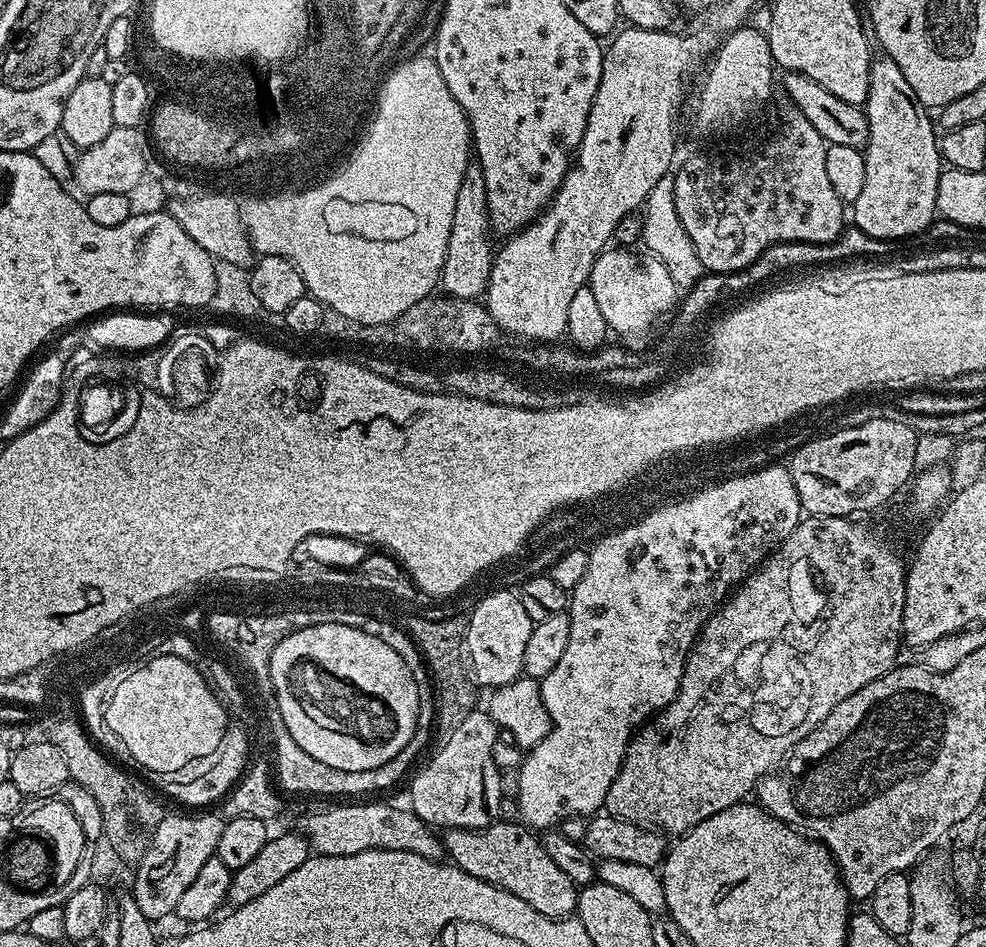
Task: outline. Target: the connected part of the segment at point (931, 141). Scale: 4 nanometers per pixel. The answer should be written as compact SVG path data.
M883 54L872 61L868 101L862 107L868 119L868 143L862 149L866 182L862 194L850 206L851 223L870 238L885 242L916 236L926 231L938 216L936 199L942 157L933 117L931 120L924 113L927 111L916 99L914 90L910 90L906 74Z

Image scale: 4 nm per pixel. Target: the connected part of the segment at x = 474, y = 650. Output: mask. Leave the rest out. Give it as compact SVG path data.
M504 590L508 592L492 592L489 596L484 596L472 608L472 617L467 617L466 620L466 656L470 661L470 672L474 677L475 683L481 689L488 688L487 690L495 690L501 688L504 684L509 684L511 680L517 679L524 671L524 655L526 654L526 642L530 642L530 634L532 633L533 620L530 614L526 614L526 610L522 607L519 595L512 590Z

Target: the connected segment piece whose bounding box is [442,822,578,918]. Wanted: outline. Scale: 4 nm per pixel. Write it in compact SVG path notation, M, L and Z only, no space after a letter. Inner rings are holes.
M495 822L482 829L449 828L442 841L447 859L466 874L482 878L510 894L522 898L538 914L553 918L568 918L576 911L578 885L570 882L561 868L550 859L550 854L540 845L540 836L523 823L501 824Z

